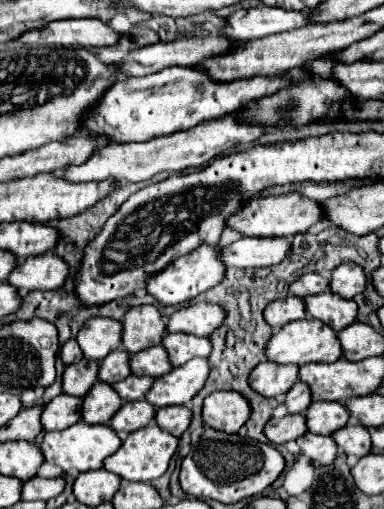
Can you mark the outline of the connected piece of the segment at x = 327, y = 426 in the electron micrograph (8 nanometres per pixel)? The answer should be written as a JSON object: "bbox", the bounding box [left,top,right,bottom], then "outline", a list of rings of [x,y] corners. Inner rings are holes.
{"bbox":[305,402,349,436],"outline":[[[311,402],[307,408],[305,424],[313,434],[329,436],[337,428],[343,428],[349,420],[349,412],[341,402]]]}

